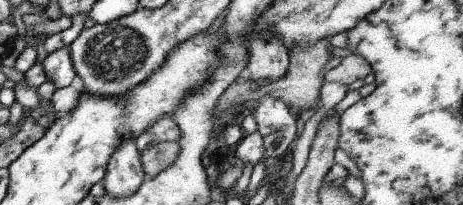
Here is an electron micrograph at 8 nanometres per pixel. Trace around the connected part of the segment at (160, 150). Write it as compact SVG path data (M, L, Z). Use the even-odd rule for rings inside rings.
M159 141L149 143L140 152L141 166L144 172L144 180L153 180L156 174L169 168L179 154L177 141Z

